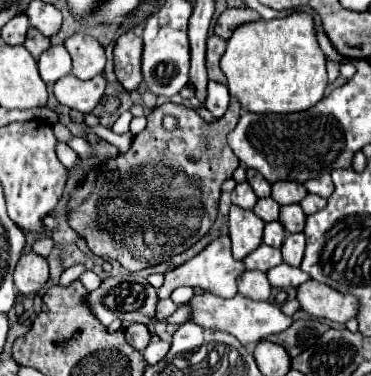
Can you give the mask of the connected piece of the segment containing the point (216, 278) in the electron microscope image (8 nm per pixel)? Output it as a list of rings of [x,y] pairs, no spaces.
[[[217,237],[215,241],[211,241],[199,255],[195,255],[193,259],[185,261],[183,265],[171,269],[165,273],[165,283],[161,289],[157,289],[159,297],[161,299],[167,299],[173,289],[181,287],[181,285],[189,285],[189,287],[201,287],[213,295],[219,295],[219,297],[233,297],[237,295],[237,277],[245,271],[245,265],[243,261],[237,261],[233,259],[231,255],[231,241],[229,237]]]

